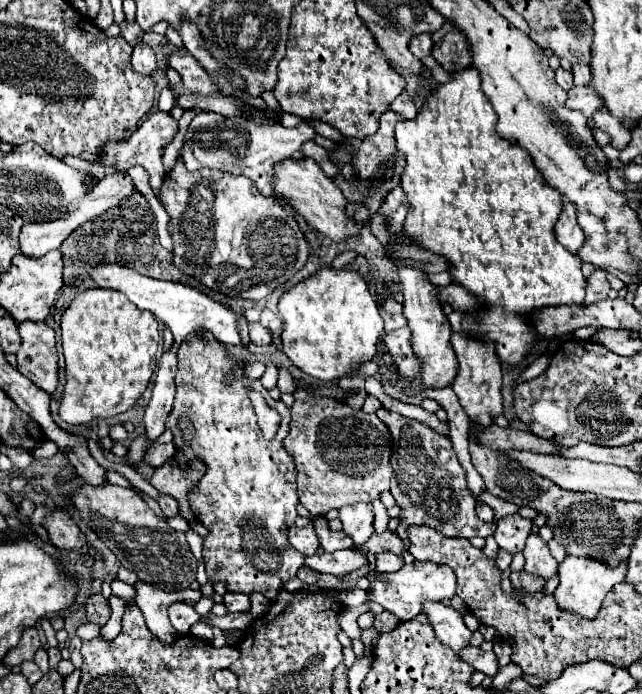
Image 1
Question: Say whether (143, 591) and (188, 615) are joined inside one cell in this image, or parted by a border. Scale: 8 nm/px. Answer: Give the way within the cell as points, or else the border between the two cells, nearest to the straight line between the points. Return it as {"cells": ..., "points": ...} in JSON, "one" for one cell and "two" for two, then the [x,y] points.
{"cells":"two","points":[[180,636],[180,631],[176,630],[170,622],[168,606],[174,602],[186,602]]}

